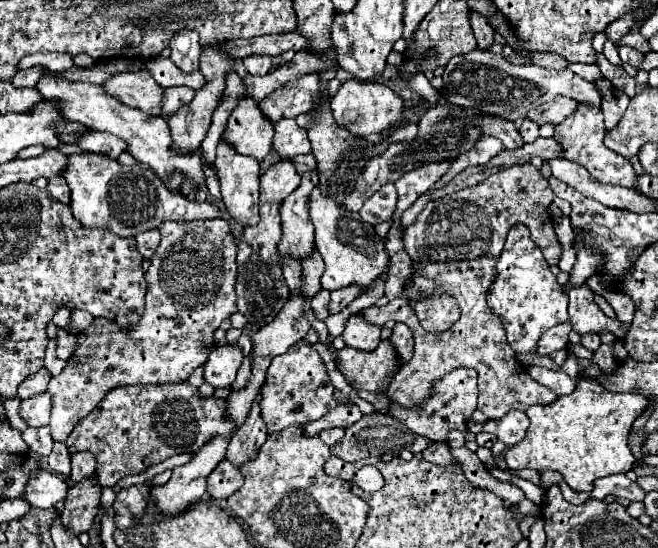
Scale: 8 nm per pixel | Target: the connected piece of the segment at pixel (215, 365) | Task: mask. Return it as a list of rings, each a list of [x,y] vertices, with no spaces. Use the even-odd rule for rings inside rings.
[[[232,345],[216,347],[204,365],[204,381],[212,387],[230,387],[236,379],[242,359],[242,351]]]

